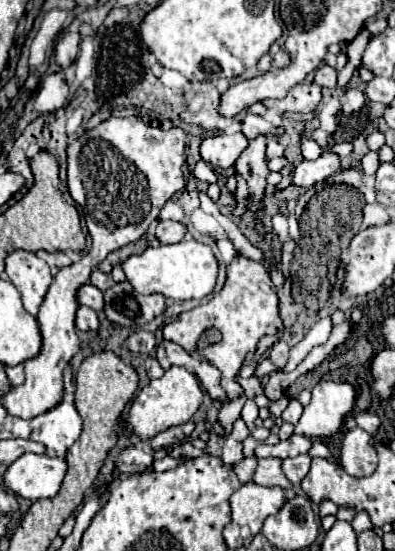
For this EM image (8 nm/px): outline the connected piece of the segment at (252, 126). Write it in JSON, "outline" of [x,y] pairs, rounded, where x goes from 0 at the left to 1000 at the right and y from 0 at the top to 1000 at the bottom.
{"outline":[[[635,205],[620,209],[620,216],[615,216],[615,223],[610,223],[610,238],[615,238],[615,245],[620,245],[630,256],[646,252],[646,245],[676,245],[676,249],[706,252],[706,249],[722,241],[716,230],[691,227],[691,223],[681,223],[681,220],[671,220],[666,212],[651,212],[651,209],[635,209]]]}

